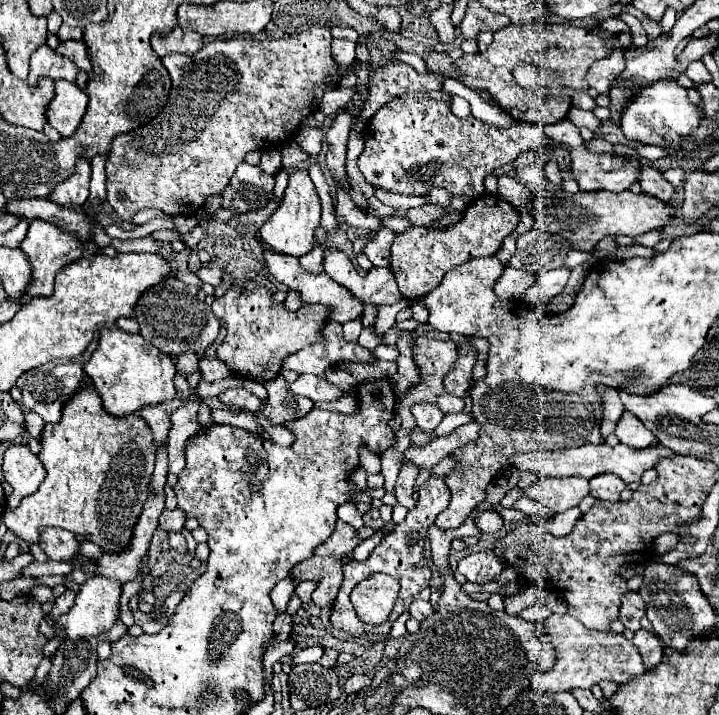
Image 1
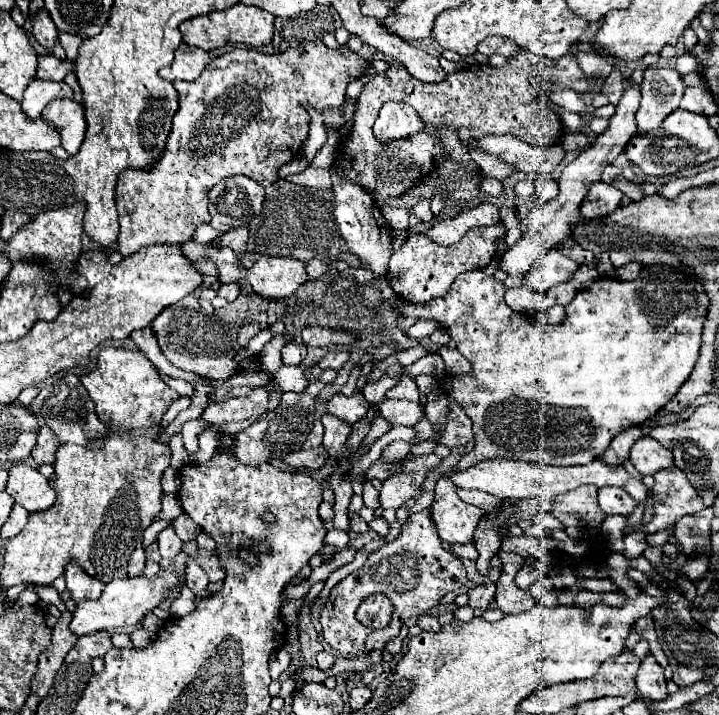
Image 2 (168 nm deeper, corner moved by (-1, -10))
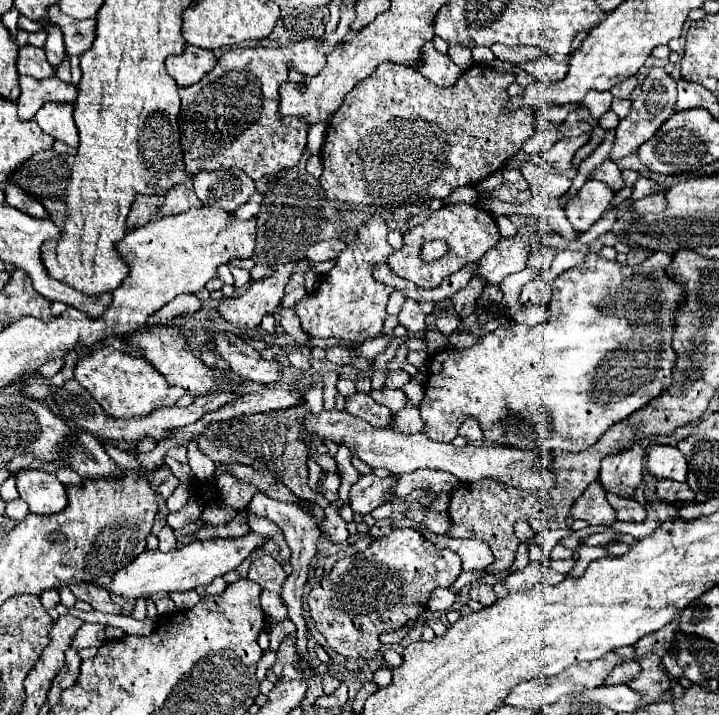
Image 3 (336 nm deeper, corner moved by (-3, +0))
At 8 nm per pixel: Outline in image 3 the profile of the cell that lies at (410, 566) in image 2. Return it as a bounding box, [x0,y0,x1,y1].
[307,528,461,658]

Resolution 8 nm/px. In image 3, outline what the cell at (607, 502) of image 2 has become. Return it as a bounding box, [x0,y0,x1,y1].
[607,494,647,522]

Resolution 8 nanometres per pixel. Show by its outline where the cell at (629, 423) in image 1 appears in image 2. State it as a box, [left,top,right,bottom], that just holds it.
[631,436,673,476]

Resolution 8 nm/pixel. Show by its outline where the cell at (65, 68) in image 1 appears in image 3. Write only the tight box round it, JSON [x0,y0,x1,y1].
[17,76,77,120]

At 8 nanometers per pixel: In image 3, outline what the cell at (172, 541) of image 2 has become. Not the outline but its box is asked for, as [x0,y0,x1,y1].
[157,526,177,550]

